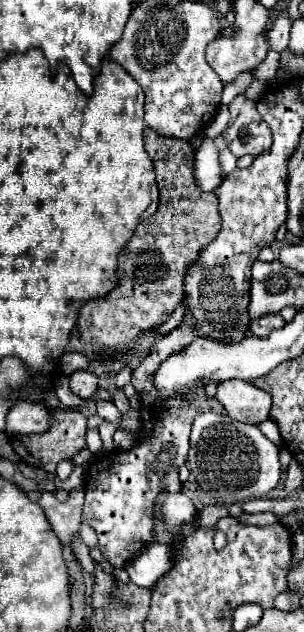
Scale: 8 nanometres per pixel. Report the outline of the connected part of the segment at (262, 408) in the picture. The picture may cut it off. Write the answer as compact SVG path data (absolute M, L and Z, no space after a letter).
M229 380L221 382L217 386L215 398L223 404L225 412L247 424L259 424L269 418L269 408L271 408L271 396L251 382L241 382L241 380Z

